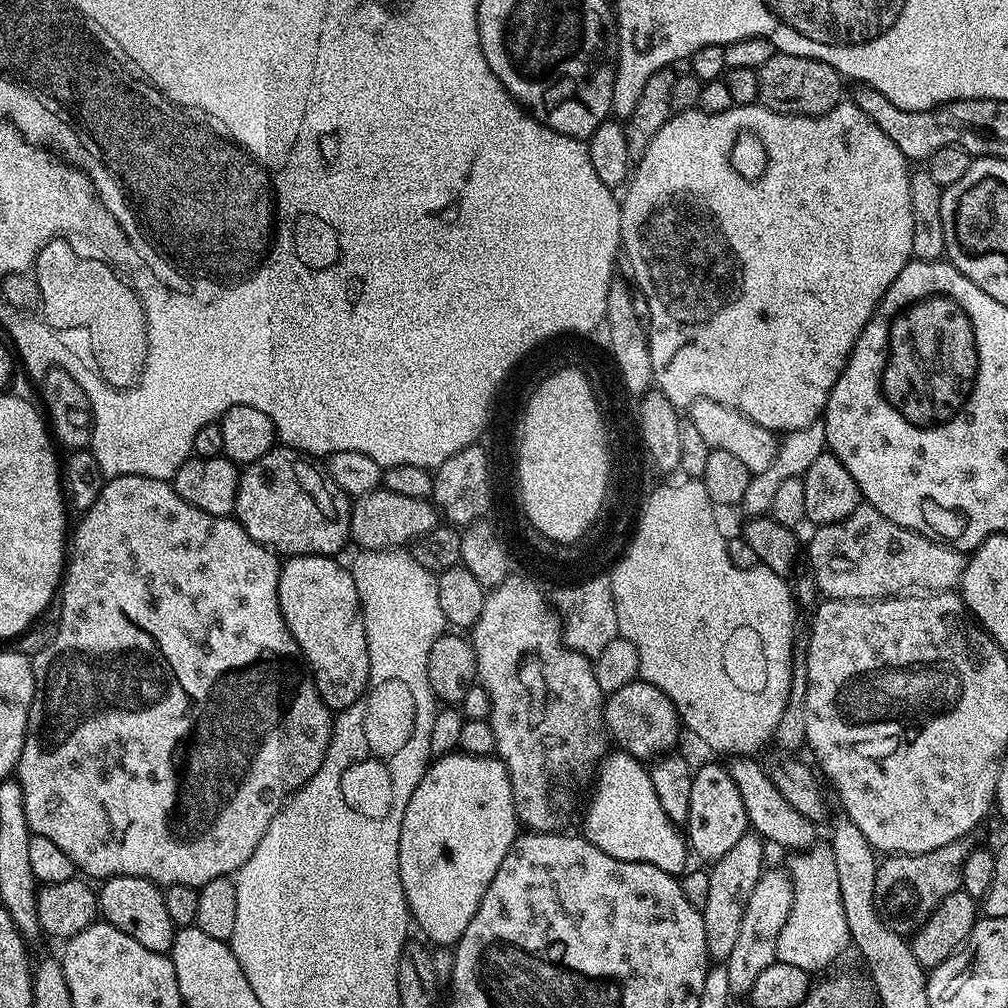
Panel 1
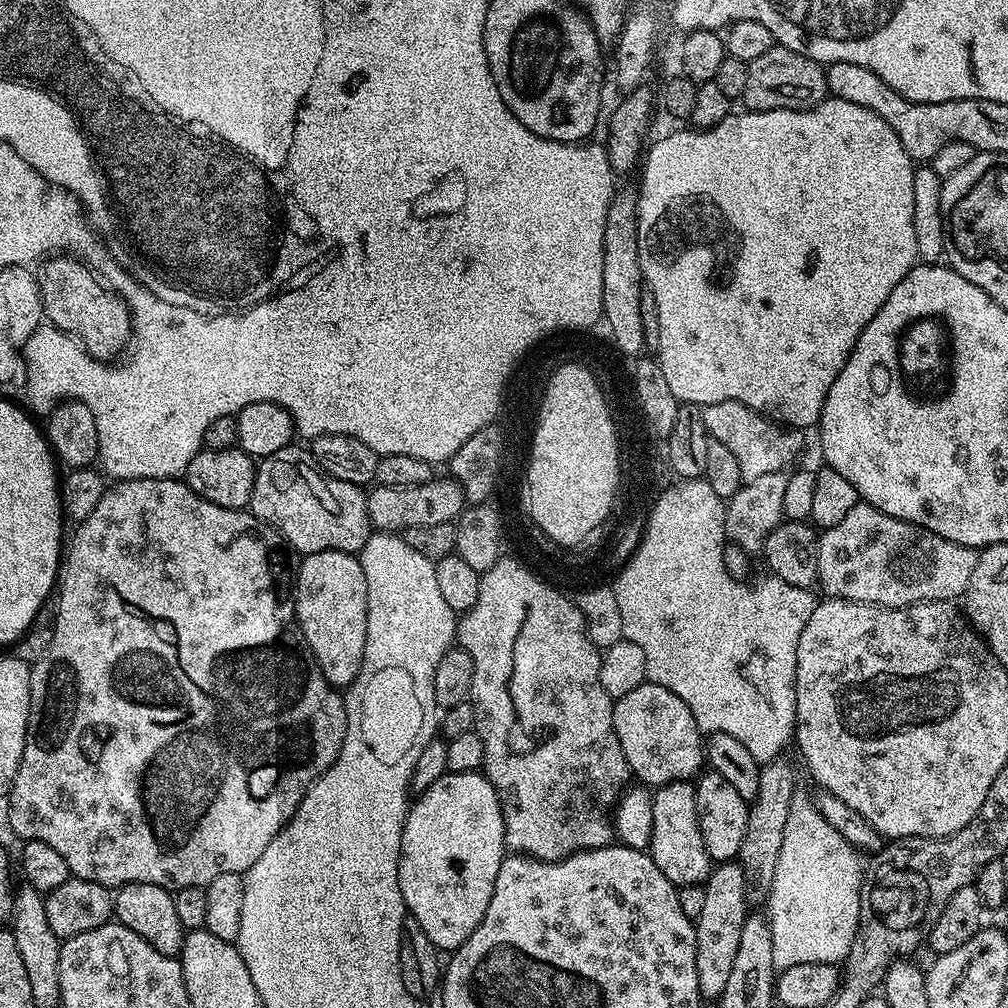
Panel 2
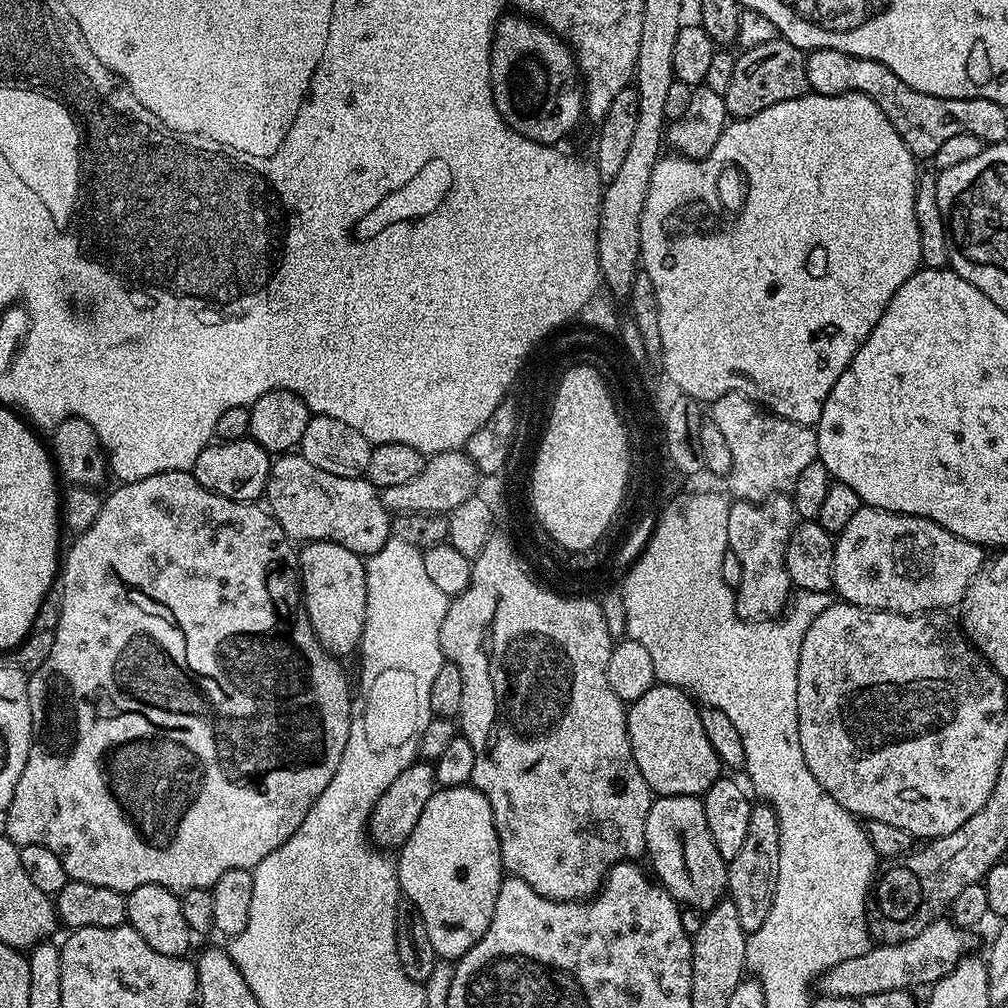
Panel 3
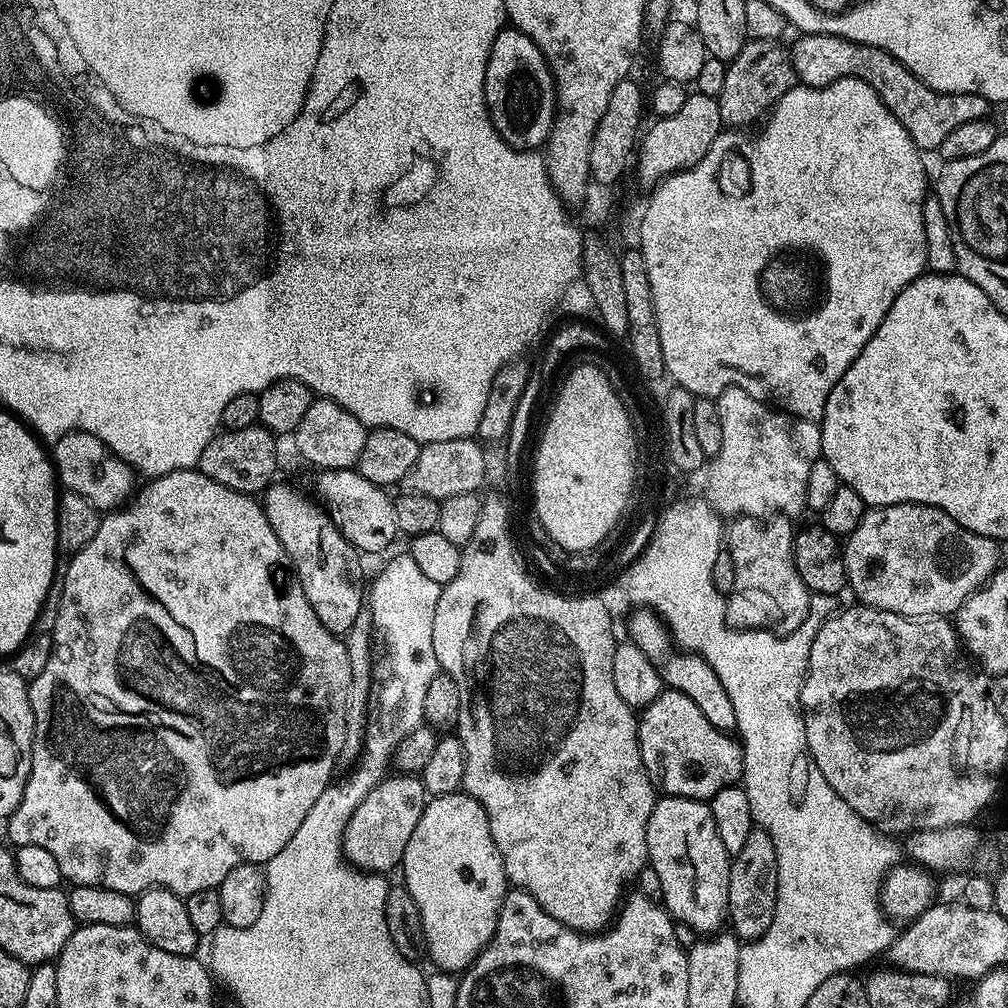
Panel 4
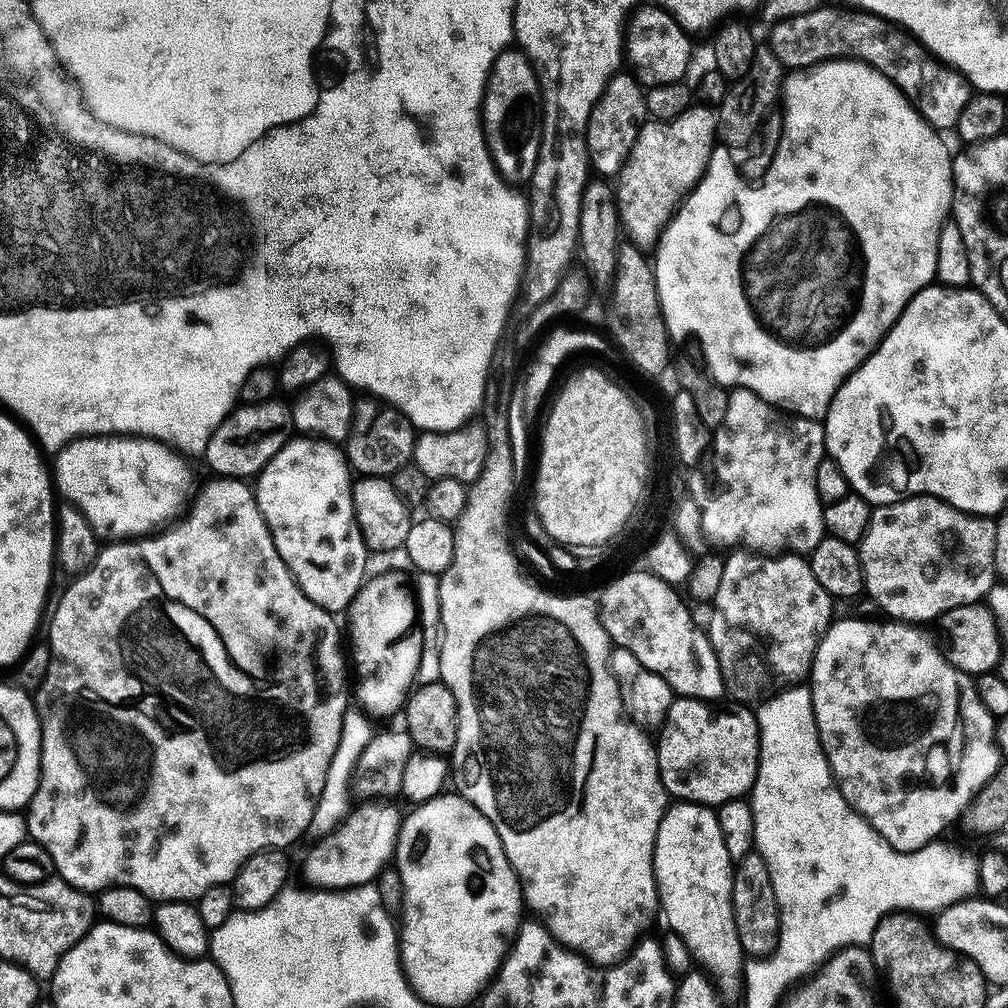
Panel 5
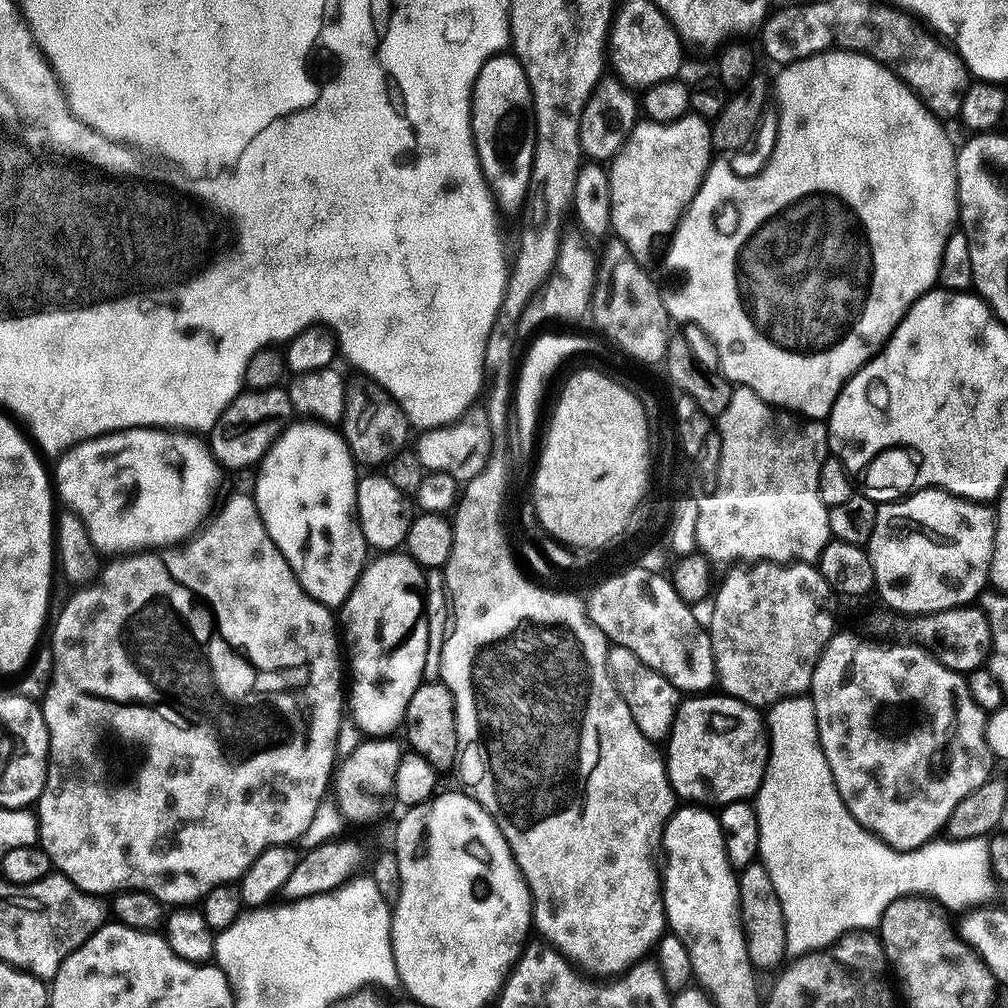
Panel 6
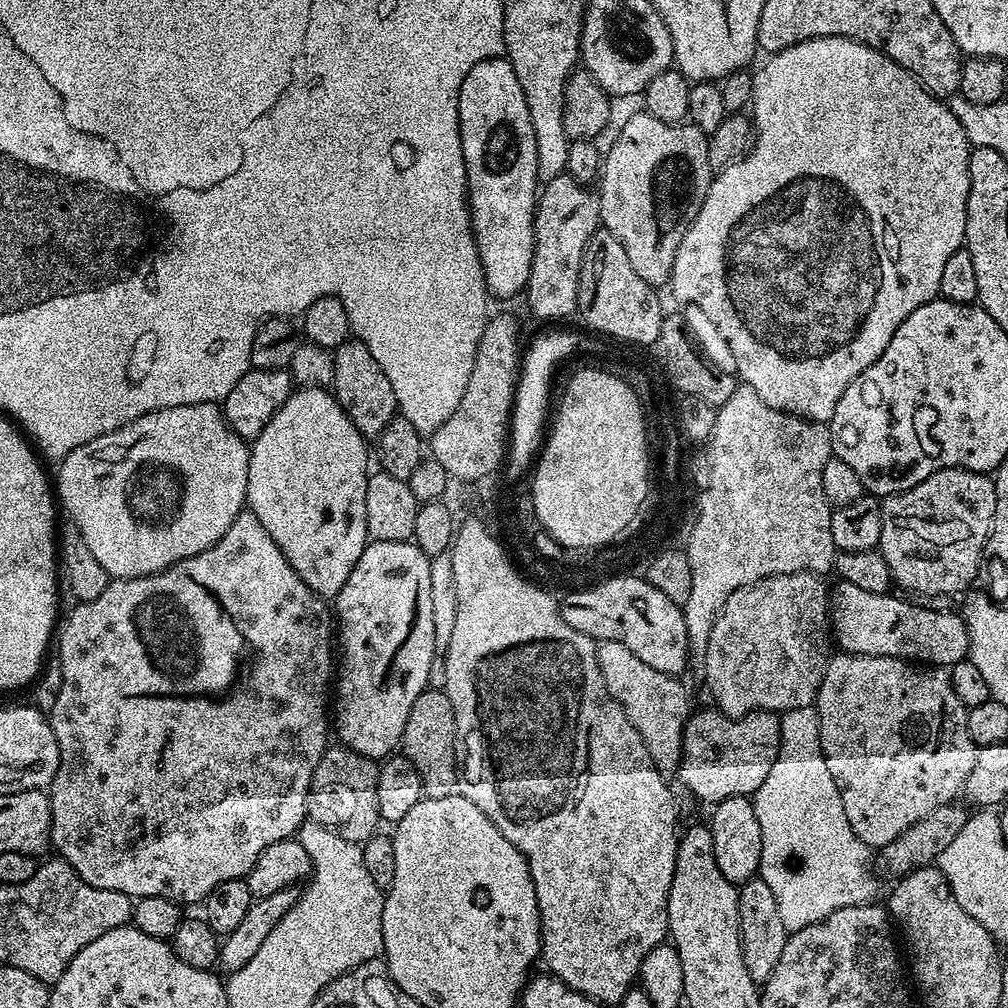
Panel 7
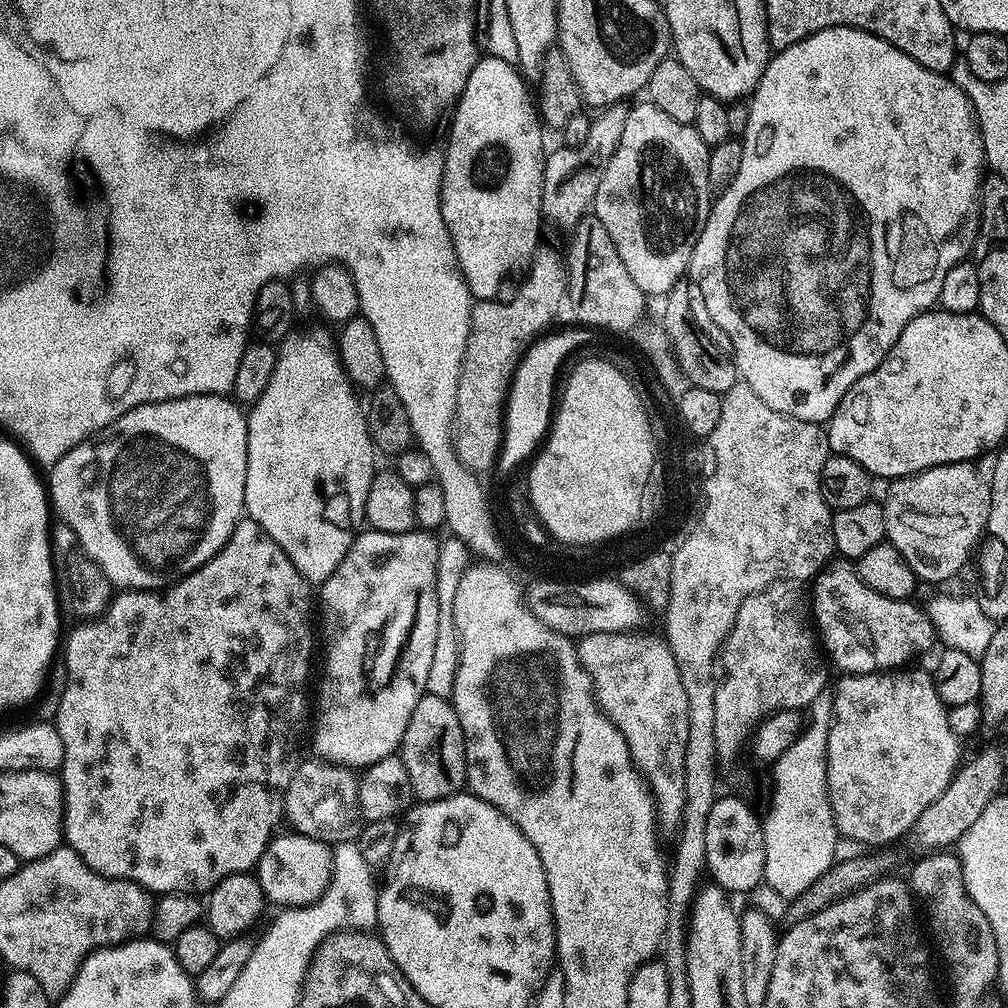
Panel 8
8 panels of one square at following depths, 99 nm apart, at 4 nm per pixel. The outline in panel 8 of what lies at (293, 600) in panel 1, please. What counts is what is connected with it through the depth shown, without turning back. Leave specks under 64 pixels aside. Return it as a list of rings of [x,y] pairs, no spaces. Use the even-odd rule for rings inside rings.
[[[304,336],[301,340],[289,338],[283,341],[282,351],[276,358],[274,374],[271,375],[262,398],[258,398],[247,413],[248,457],[246,458],[246,490],[244,491],[244,511],[247,519],[258,522],[258,526],[262,526],[262,530],[266,530],[266,534],[270,534],[274,542],[278,542],[286,558],[294,562],[296,569],[313,586],[323,584],[330,578],[330,574],[334,574],[334,570],[338,570],[338,566],[344,561],[350,546],[356,540],[358,530],[365,527],[366,494],[370,494],[370,482],[378,471],[378,465],[376,465],[378,456],[372,447],[372,439],[368,433],[368,418],[362,411],[362,404],[360,408],[360,400],[356,395],[358,395],[357,389],[345,374],[344,368],[338,363],[338,356],[331,339],[328,341],[324,336]]]

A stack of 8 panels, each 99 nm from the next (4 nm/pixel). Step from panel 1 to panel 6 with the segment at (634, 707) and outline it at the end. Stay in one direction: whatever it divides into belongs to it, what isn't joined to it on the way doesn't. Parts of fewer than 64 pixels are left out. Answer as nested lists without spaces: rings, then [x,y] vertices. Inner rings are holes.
[[[692,694],[681,699],[666,741],[666,767],[672,790],[684,802],[723,806],[755,797],[768,765],[768,729],[761,709],[723,694]]]

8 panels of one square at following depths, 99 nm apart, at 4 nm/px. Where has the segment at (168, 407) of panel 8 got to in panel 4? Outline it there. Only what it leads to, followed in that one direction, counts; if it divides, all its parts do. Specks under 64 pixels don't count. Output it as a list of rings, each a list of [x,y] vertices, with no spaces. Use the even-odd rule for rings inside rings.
[[[71,432],[55,441],[54,448],[54,467],[59,483],[69,492],[82,494],[82,498],[86,498],[86,502],[90,502],[96,509],[119,509],[133,495],[134,469],[110,452],[94,432]]]

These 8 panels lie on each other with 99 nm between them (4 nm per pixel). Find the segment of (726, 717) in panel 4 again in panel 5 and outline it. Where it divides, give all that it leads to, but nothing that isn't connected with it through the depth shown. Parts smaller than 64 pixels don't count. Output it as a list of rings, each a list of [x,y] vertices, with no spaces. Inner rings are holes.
[[[625,571],[619,584],[609,588],[604,600],[604,629],[613,645],[630,650],[646,670],[654,670],[672,687],[677,697],[716,702],[726,692],[724,675],[708,640],[707,631],[696,625],[677,589],[652,572]]]

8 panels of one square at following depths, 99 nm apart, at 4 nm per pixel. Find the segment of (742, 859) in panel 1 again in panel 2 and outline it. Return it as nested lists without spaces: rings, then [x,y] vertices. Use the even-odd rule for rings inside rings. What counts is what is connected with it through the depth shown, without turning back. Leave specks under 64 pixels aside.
[[[739,863],[716,864],[702,885],[706,902],[702,914],[695,920],[696,961],[698,962],[698,986],[705,1001],[719,1001],[730,979],[734,957],[738,955],[738,938],[742,938],[742,926],[750,914],[746,898],[746,882],[742,878]]]

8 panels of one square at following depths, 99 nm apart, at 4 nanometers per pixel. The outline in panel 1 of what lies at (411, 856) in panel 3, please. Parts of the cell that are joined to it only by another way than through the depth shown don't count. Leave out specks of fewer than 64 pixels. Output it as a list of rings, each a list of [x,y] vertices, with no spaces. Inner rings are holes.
[[[459,750],[433,759],[406,806],[406,814],[402,814],[402,834],[398,842],[398,866],[402,878],[402,890],[404,891],[404,897],[408,899],[408,911],[415,927],[417,924],[436,944],[448,944],[448,946],[457,944],[462,938],[466,926],[470,926],[470,918],[474,918],[474,914],[478,914],[478,906],[482,906],[482,894],[486,894],[486,886],[490,886],[494,874],[498,874],[498,866],[502,866],[502,858],[506,858],[506,850],[510,850],[510,846],[515,842],[517,835],[518,821],[516,819],[516,807],[514,806],[514,790],[510,786],[506,766],[501,760],[495,755],[468,756],[465,752]]]

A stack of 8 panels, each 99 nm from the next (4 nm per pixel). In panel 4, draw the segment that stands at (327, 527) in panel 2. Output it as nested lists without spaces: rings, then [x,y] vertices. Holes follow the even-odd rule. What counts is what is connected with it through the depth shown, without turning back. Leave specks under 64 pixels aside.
[[[355,468],[324,470],[320,475],[320,496],[323,507],[342,533],[361,554],[384,552],[398,537],[396,505],[381,485],[362,478]]]

